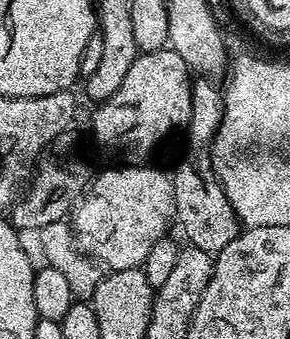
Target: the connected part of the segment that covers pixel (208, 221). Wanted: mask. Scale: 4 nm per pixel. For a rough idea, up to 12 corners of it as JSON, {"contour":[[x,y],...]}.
{"contour":[[192,80],[189,151],[172,180],[188,244],[215,255],[241,221],[211,166],[223,94]]}

